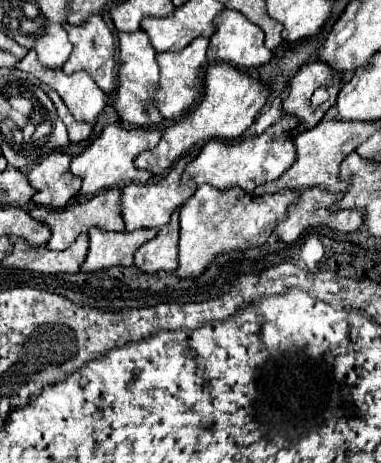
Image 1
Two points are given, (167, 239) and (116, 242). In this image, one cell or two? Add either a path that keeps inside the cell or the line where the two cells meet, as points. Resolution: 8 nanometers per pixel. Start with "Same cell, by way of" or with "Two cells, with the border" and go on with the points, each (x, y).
Two cells, with the border (134, 264), (134, 256), (136, 255), (136, 252), (145, 243), (148, 243), (151, 239), (154, 239), (159, 234), (160, 228)

